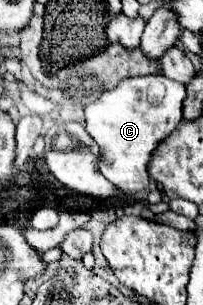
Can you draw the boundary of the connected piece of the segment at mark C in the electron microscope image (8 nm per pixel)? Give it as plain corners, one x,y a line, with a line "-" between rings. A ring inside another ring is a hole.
147,74
119,82
85,108
85,128
101,148
99,170
121,192
139,192
149,186
147,166
151,154
183,120
183,98
185,86
181,82
169,80
163,74

